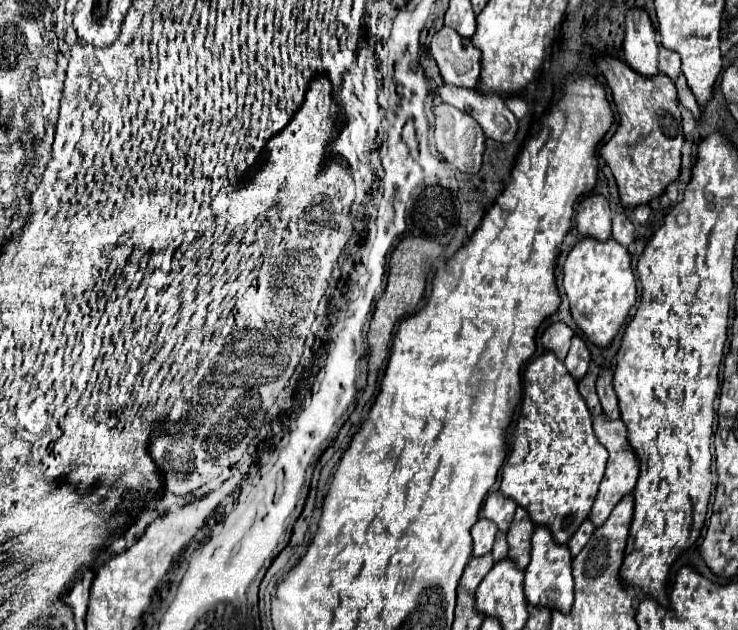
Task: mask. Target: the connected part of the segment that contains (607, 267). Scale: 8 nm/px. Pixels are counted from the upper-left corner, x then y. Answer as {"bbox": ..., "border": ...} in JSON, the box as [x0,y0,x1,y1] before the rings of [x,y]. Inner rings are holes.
{"bbox":[564,239,636,347],"border":[[[580,239],[564,263],[564,291],[570,301],[570,313],[586,339],[596,347],[608,347],[624,325],[630,309],[636,305],[636,279],[630,265],[630,253],[612,239]]]}

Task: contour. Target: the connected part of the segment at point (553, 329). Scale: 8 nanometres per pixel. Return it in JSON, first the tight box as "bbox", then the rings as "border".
{"bbox":[542,321,574,361],"border":[[[558,321],[558,323],[552,323],[552,325],[544,331],[544,335],[542,335],[542,345],[544,345],[548,351],[552,351],[560,361],[564,361],[564,357],[566,357],[566,353],[568,353],[568,347],[570,347],[572,335],[574,335],[574,331],[572,331],[566,323]]]}

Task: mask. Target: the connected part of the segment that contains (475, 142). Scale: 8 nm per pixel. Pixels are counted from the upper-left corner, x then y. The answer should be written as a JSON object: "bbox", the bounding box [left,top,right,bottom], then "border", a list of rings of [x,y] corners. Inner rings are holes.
{"bbox":[434,103,486,173],"border":[[[440,103],[434,109],[434,113],[436,113],[436,133],[434,133],[434,137],[436,137],[438,153],[462,173],[478,173],[480,167],[482,167],[482,155],[486,151],[486,137],[484,137],[482,127],[468,113],[460,111],[452,105],[446,105],[446,103]]]}

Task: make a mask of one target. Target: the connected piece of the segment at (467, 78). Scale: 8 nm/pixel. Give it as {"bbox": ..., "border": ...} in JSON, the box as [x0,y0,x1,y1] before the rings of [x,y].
{"bbox":[430,27,482,87],"border":[[[442,27],[430,41],[430,53],[432,53],[432,57],[436,59],[436,63],[440,67],[440,75],[444,79],[444,83],[458,85],[458,87],[476,87],[476,83],[480,81],[482,53],[480,53],[480,49],[476,49],[472,45],[472,41],[468,37],[458,35],[454,29]]]}

